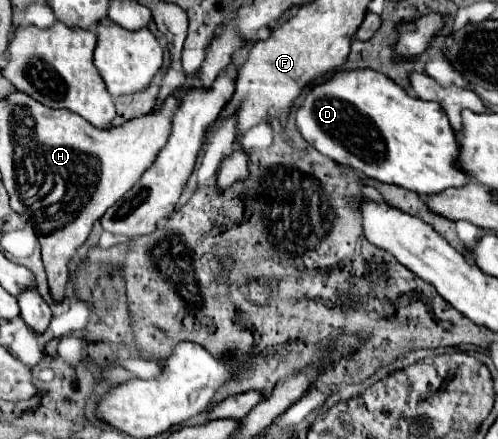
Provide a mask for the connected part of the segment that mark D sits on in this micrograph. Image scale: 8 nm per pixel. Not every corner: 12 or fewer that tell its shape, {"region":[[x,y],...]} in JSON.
{"region":[[373,69],[297,111],[305,141],[419,195],[465,187],[441,107]]}

